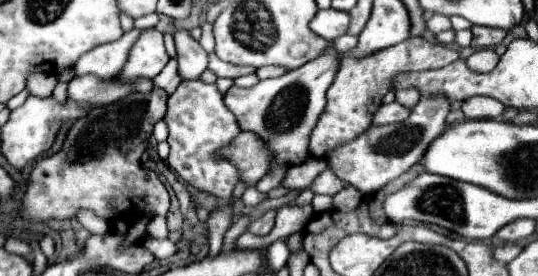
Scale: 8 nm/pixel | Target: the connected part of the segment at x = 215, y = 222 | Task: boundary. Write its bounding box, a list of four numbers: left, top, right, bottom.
[209,208,231,258]

